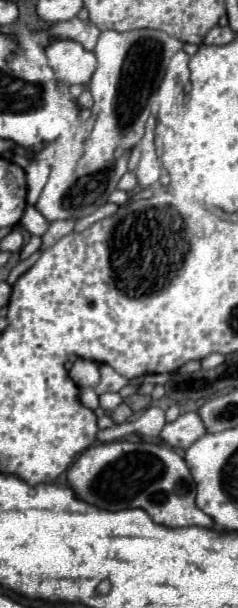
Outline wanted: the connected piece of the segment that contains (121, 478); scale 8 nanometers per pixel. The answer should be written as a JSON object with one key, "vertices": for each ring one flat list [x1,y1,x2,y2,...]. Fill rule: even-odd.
{"vertices":[[112,441,88,447,68,469,70,487,80,499,100,509,140,507,164,527,214,527,214,521,194,505,196,485,184,459,162,443]]}

